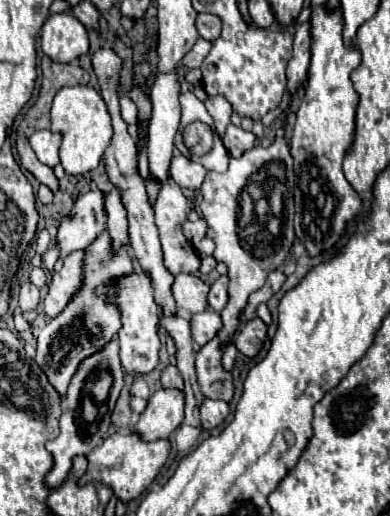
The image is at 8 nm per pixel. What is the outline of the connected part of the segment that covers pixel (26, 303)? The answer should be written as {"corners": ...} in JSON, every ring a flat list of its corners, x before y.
{"corners":[[23,282,19,290,19,308,25,312,35,308,37,304,39,304,39,288,31,282]]}

